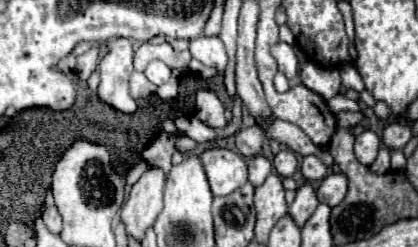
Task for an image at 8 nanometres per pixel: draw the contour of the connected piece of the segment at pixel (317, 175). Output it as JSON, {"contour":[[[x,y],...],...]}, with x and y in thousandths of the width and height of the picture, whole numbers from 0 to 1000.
{"contour":[[[751,628],[727,636],[718,684],[722,684],[722,709],[732,717],[732,733],[766,733],[785,709],[785,676]]]}

